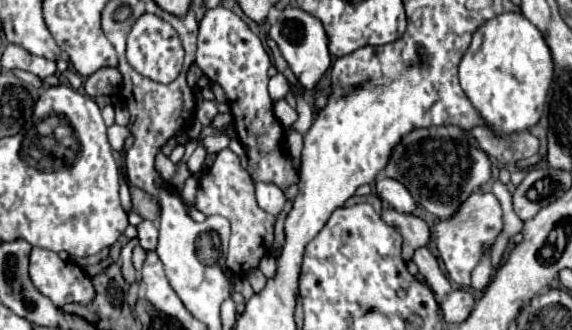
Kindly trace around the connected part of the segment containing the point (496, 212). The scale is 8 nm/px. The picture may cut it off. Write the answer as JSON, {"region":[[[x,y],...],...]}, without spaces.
{"region":[[[474,192],[460,206],[460,210],[456,212],[454,218],[438,222],[434,226],[436,246],[438,246],[438,252],[442,256],[448,278],[462,288],[470,288],[470,274],[472,274],[472,268],[482,258],[482,246],[486,246],[486,244],[492,246],[492,242],[496,240],[500,230],[502,230],[502,208],[500,208],[498,198],[492,192],[488,192],[488,194]]]}

